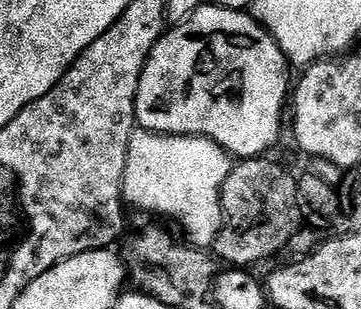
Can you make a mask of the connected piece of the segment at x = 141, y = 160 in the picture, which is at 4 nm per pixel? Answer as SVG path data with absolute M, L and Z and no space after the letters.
M135 131L128 147L122 195L129 204L131 201L138 209L147 209L150 213L163 213L164 216L179 221L183 231L187 233L185 236L189 244L210 247L222 230L222 188L231 168L231 154L206 137L172 137L165 133Z

